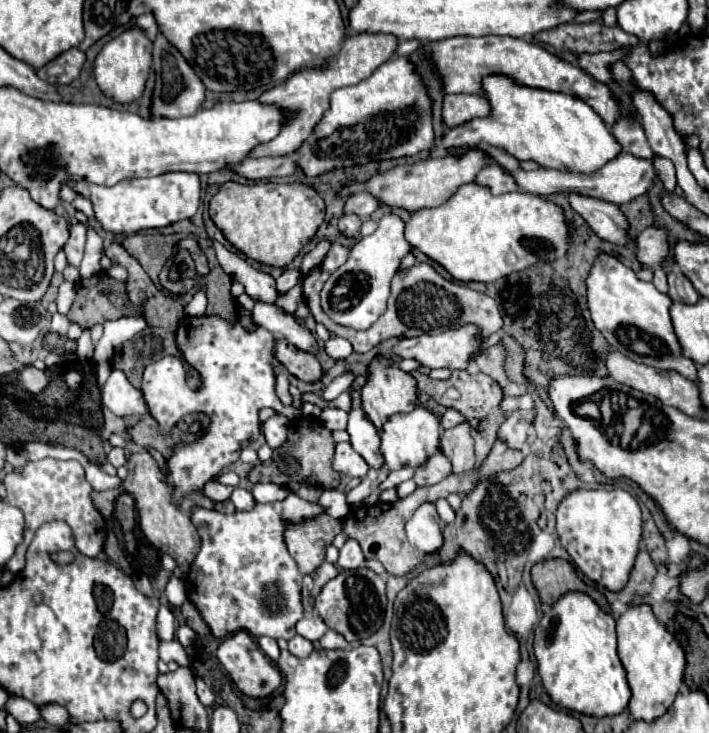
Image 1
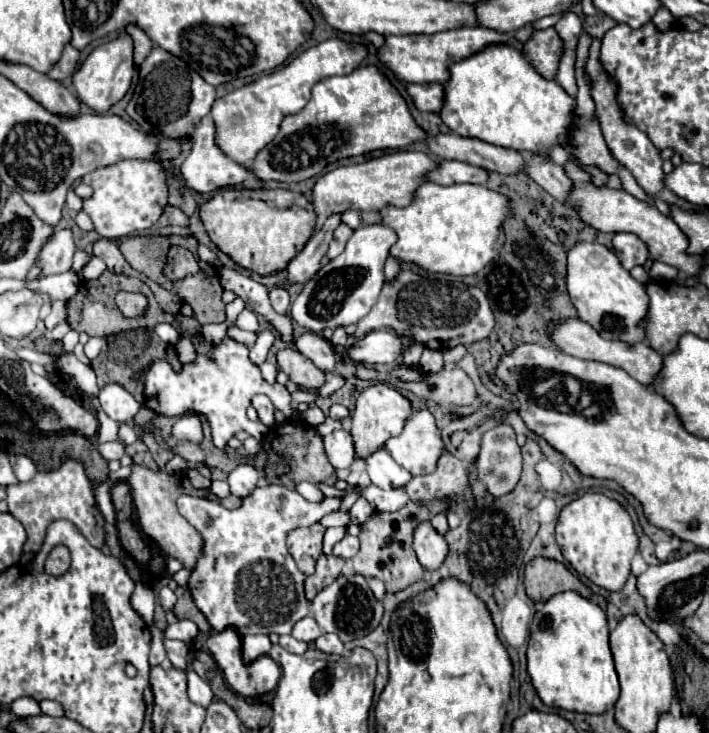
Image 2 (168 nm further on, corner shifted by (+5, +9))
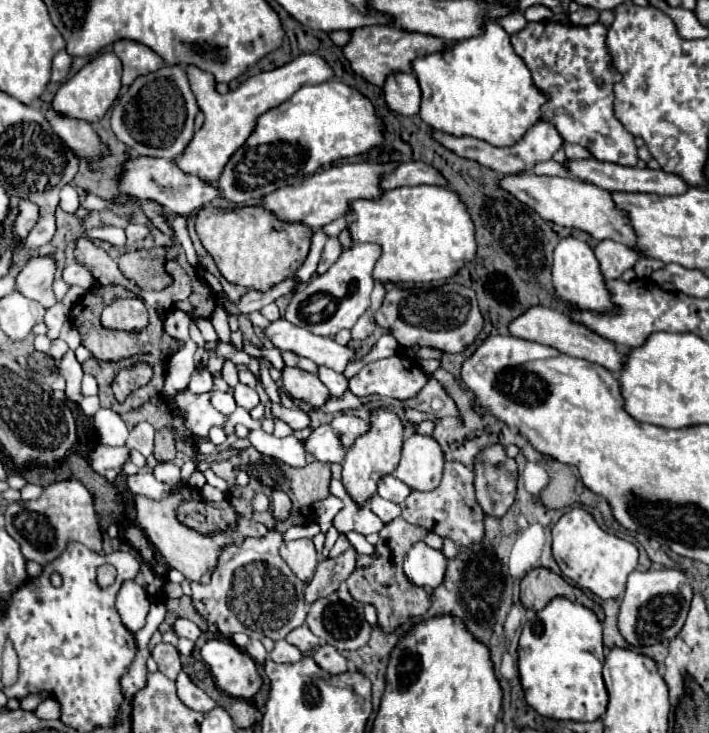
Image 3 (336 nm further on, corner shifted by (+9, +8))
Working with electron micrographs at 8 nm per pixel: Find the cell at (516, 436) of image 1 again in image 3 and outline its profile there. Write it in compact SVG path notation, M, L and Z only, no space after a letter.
M492 445L478 453L474 475L474 493L484 515L506 515L516 497L516 461L506 457L502 445Z

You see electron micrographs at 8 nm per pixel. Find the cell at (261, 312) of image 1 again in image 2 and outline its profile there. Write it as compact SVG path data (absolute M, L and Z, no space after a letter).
M302 332L298 338L296 338L296 348L306 356L310 358L320 370L328 372L334 368L334 352L330 348L330 344L316 332Z

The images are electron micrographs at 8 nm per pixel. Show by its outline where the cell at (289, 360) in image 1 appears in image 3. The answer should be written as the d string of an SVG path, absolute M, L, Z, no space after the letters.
M286 367L282 371L282 383L284 383L286 393L292 399L310 403L314 409L320 409L328 401L328 397L330 397L326 385L316 375L304 373L302 369Z

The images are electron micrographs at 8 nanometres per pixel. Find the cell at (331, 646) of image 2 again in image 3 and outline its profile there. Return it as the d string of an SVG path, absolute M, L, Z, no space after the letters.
M322 645L322 647L318 647L312 657L314 657L316 665L320 665L320 669L328 671L330 675L338 675L338 673L348 671L348 661L346 661L346 657L342 657L332 645Z

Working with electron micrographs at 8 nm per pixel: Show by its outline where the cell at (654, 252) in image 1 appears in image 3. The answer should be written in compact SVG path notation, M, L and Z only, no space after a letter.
M610 239L600 241L594 249L594 255L606 279L618 279L626 269L634 267L634 263L638 261L638 255L630 247L610 241Z

